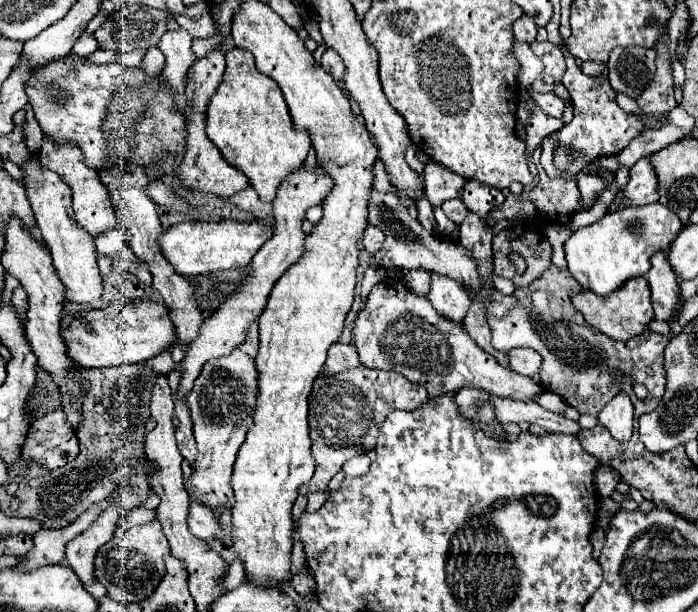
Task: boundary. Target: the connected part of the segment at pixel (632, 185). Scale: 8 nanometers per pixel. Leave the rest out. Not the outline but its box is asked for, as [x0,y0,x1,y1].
[624,157,658,205]

